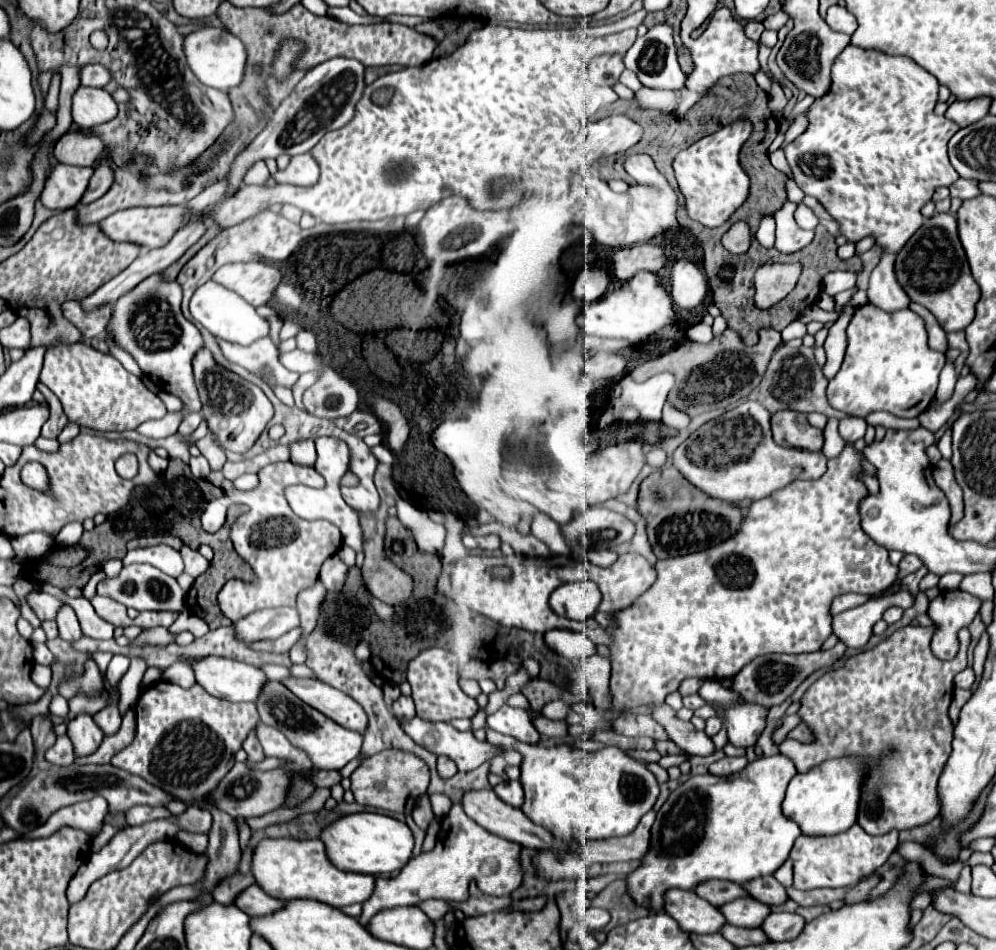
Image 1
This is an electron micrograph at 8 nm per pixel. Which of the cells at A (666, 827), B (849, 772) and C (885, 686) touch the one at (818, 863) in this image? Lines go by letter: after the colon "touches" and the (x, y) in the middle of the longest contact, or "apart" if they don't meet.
A: touches (792, 845)
B: touches (829, 834)
C: touches (873, 834)

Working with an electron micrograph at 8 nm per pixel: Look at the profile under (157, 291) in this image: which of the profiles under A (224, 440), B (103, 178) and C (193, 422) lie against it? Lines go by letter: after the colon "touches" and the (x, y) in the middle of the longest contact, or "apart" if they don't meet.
A: touches (194, 380)
B: apart
C: touches (191, 412)

